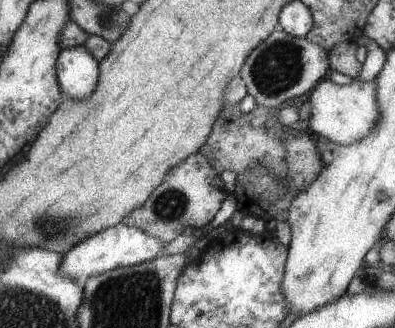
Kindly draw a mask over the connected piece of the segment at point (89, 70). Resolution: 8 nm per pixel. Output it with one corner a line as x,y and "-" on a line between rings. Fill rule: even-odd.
84,45
64,48
57,60
57,80
62,92
78,100
92,94
98,86
98,62

